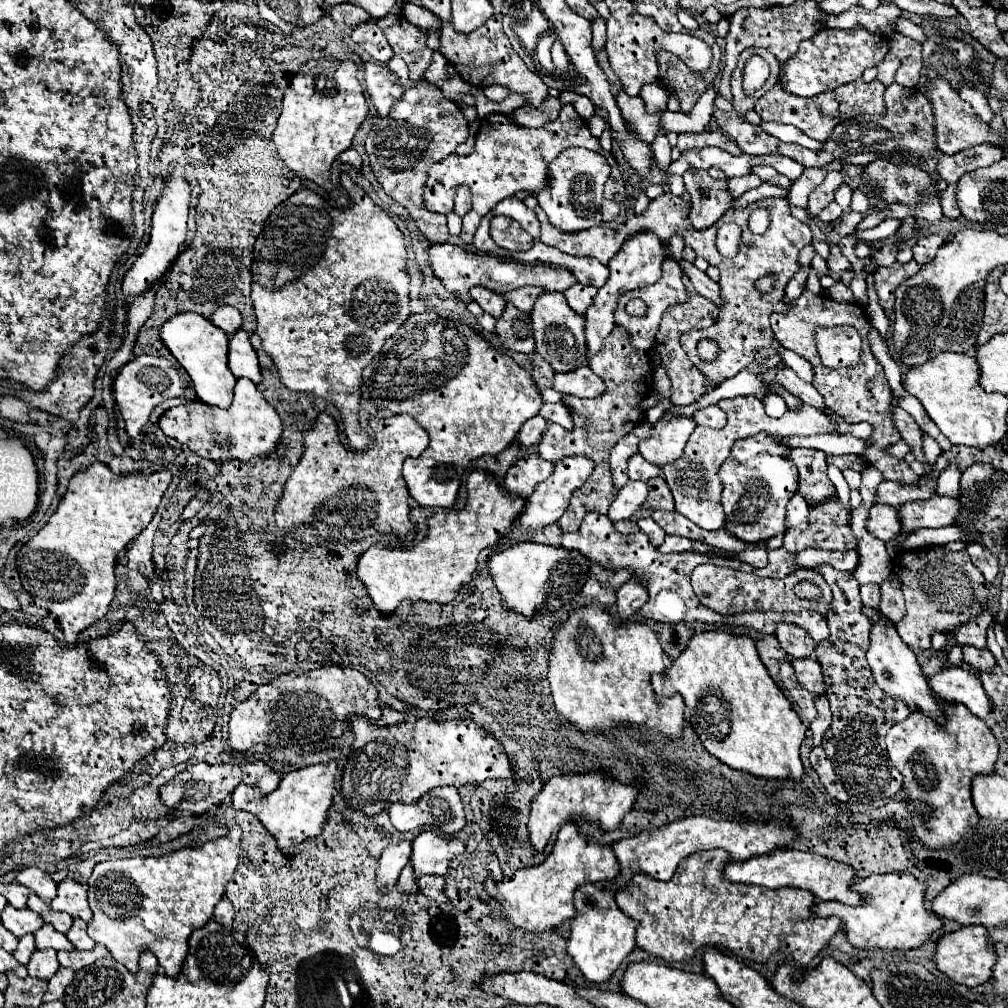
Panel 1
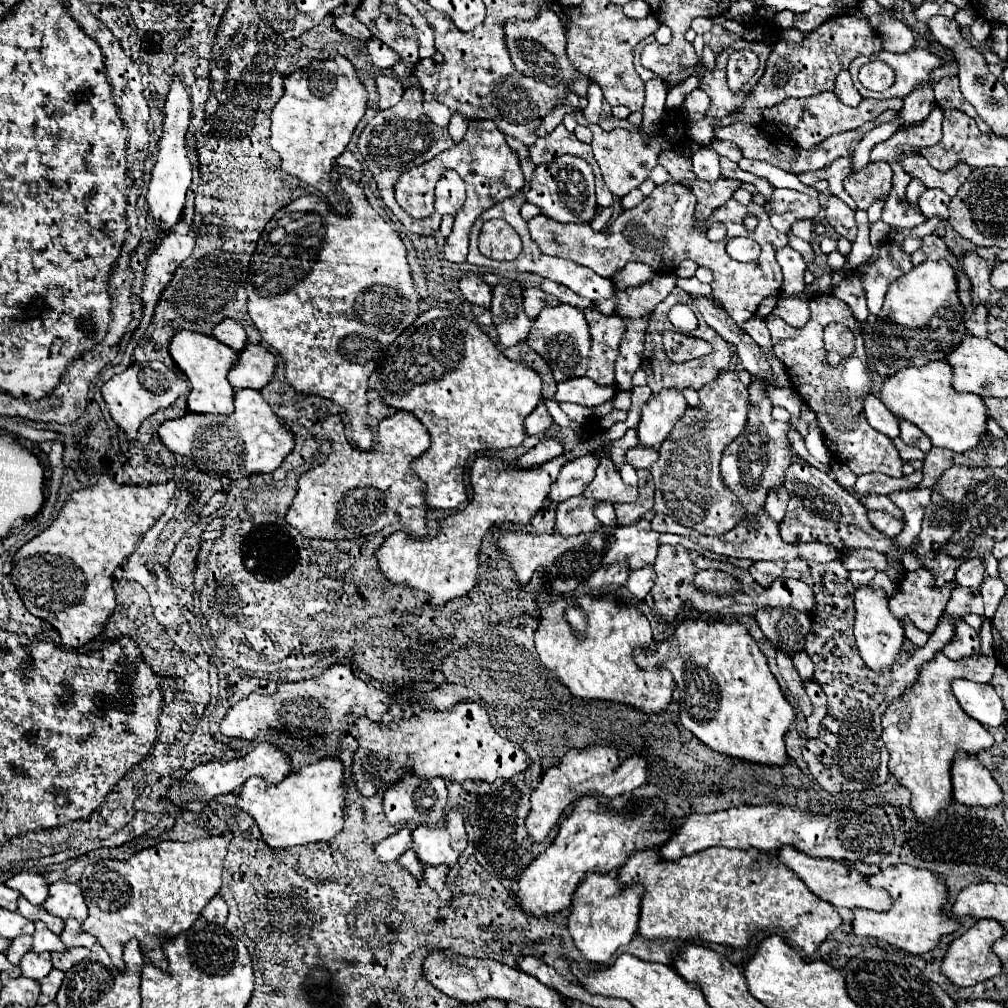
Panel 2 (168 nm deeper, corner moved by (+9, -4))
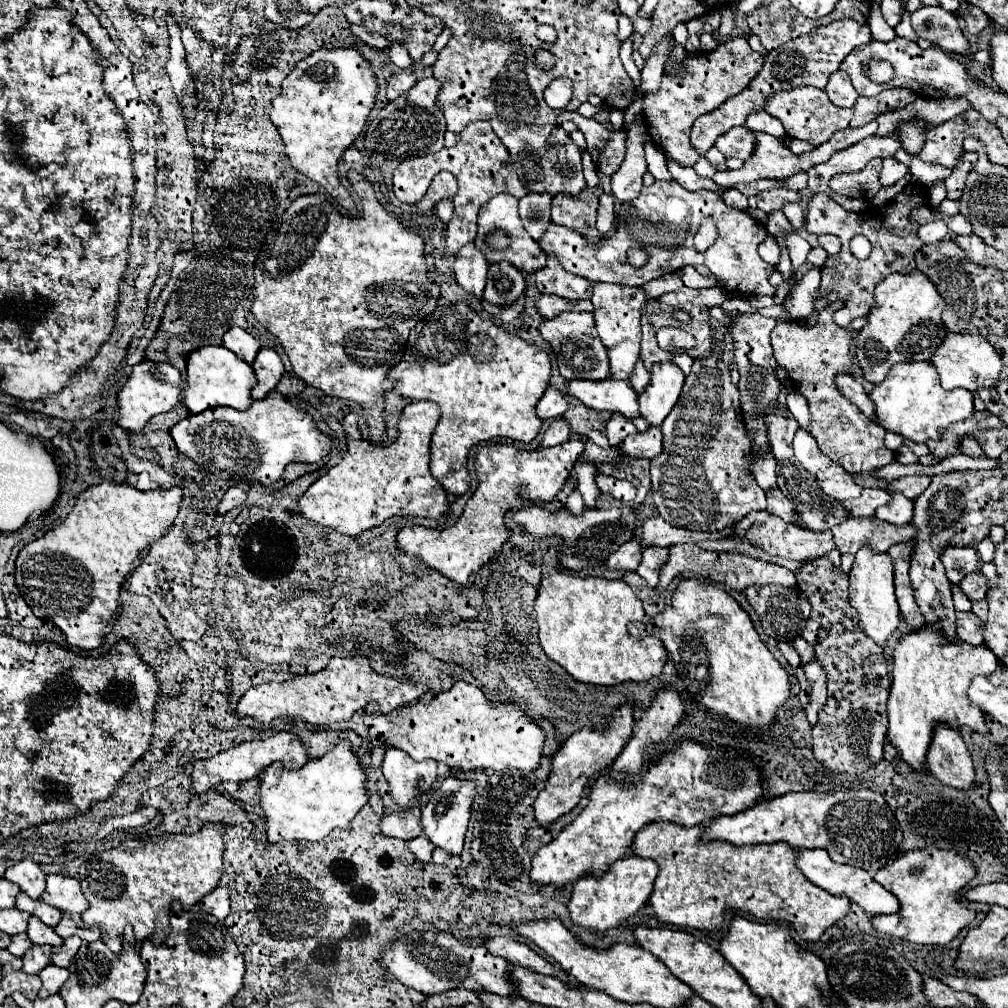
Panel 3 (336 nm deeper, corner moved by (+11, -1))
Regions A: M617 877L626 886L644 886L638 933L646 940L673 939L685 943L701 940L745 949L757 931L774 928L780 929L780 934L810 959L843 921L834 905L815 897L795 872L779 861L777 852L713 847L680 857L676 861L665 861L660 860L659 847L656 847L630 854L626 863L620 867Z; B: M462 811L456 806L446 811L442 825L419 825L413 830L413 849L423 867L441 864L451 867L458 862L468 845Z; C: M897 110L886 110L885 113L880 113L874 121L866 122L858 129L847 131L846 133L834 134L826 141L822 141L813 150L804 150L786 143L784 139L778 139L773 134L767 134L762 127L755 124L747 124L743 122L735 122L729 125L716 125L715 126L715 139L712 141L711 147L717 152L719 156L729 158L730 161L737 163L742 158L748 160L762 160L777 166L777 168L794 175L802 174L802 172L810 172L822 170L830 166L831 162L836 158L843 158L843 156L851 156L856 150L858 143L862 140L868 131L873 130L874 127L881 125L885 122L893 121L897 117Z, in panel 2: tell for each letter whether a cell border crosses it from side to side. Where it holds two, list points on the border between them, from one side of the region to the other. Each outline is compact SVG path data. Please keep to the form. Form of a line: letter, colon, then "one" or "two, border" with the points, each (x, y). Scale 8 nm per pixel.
A: one
B: one
C: two, border (715, 139), (721, 138), (733, 141), (738, 146), (743, 157)

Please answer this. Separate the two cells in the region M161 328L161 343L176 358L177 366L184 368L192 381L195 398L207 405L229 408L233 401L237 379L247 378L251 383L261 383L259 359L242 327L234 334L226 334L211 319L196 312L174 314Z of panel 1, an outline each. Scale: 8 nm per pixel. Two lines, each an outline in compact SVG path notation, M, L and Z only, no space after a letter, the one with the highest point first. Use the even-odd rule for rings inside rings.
M196 312L174 314L162 326L161 343L176 358L177 366L189 374L196 392L195 398L207 405L229 408L238 379L228 368L229 335L215 326L211 319Z
M242 327L229 335L228 368L235 378L247 378L251 383L261 383L259 359Z

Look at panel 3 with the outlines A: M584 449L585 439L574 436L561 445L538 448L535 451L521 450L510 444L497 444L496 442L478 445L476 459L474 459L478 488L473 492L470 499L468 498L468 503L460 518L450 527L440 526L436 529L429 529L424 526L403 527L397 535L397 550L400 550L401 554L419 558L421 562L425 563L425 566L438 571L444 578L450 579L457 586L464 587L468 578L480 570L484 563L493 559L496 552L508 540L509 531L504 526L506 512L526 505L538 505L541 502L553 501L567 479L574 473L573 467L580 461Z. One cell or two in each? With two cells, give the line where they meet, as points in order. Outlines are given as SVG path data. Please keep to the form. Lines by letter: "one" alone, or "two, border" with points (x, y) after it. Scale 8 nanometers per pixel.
A: one

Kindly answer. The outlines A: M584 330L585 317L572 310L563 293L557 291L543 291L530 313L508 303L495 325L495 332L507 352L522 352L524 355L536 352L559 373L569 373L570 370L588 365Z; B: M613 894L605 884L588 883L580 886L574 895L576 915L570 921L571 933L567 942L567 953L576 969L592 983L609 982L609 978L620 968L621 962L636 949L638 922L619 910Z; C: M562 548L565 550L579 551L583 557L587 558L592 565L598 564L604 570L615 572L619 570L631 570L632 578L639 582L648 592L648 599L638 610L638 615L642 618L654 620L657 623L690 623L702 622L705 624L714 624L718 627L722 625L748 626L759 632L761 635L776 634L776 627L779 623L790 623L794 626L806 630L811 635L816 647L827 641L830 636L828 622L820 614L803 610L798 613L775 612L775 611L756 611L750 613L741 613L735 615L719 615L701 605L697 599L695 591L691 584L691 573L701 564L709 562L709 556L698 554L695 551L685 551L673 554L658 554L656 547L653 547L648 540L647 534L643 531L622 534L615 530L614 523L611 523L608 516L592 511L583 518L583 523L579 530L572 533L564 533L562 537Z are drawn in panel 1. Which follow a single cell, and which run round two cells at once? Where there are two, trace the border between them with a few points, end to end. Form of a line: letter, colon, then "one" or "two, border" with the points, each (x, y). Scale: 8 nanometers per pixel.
A: two, border (530, 313), (529, 317), (535, 351)
B: one
C: one

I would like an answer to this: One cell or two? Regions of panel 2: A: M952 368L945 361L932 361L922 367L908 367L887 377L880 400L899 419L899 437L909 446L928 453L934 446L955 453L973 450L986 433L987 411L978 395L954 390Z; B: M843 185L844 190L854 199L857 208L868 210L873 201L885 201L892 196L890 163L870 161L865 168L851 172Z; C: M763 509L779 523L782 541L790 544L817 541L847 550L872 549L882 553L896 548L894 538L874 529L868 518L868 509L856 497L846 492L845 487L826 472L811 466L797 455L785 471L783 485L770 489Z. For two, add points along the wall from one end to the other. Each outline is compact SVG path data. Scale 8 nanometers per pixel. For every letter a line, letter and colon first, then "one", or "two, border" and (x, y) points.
A: two, border (899, 421), (904, 419), (913, 423), (929, 439), (933, 446)
B: one
C: two, border (783, 485), (788, 494), (788, 501), (783, 517), (778, 522)

